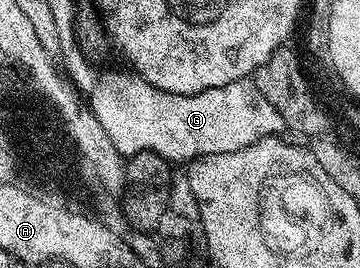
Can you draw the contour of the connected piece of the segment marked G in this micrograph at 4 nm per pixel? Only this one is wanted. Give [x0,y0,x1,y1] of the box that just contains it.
[88,71,287,165]

